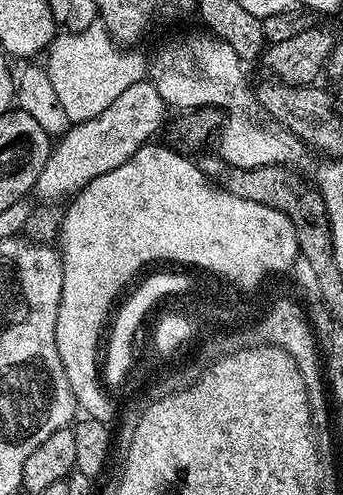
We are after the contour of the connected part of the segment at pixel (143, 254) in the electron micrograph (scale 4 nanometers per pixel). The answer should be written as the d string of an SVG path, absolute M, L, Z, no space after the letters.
M157 141L146 143L126 163L119 165L119 169L111 169L111 173L95 177L95 181L73 196L64 213L59 236L63 293L57 306L55 345L59 349L59 361L63 361L67 381L71 381L71 393L75 393L78 408L85 411L88 418L108 424L114 422L114 400L103 386L99 374L99 344L107 320L118 302L117 294L133 278L132 283L138 278L140 267L156 259L174 259L177 263L190 263L188 266L193 269L211 269L213 273L234 275L239 281L245 281L257 280L263 273L273 275L273 270L285 267L288 259L295 263L299 259L293 223L282 211L235 197L224 186L209 182L192 158L189 160L169 147L160 147Z

